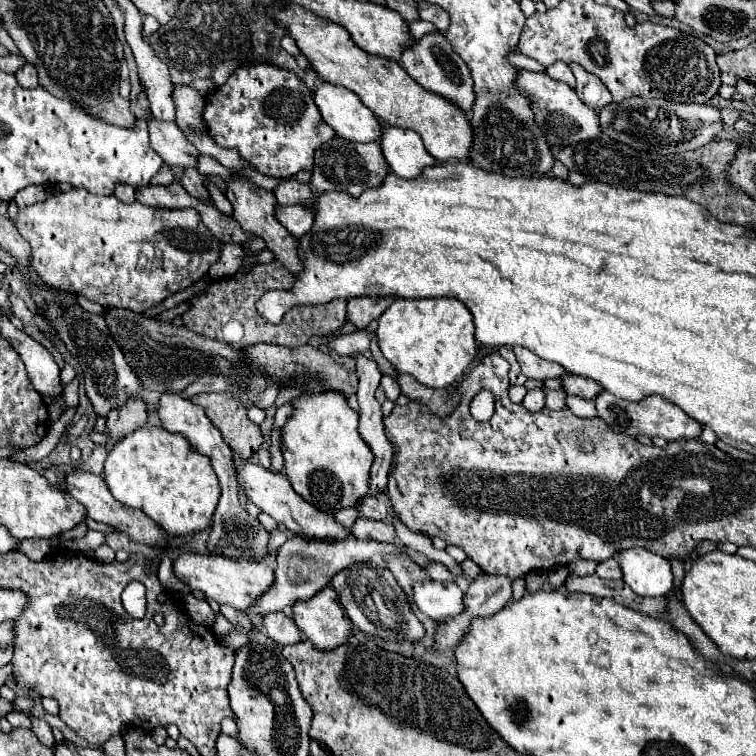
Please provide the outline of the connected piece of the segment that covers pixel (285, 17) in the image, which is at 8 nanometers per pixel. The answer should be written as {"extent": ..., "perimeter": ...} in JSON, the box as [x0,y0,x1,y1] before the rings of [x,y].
{"extent":[272,5,472,163],"perimeter":[[[272,5],[272,15],[280,19],[280,25],[288,29],[288,35],[296,41],[300,53],[310,61],[310,67],[322,81],[342,85],[354,91],[368,107],[380,115],[380,119],[392,127],[418,131],[426,151],[436,157],[440,163],[450,159],[468,159],[468,151],[472,145],[472,127],[466,119],[466,113],[454,107],[448,99],[440,99],[440,95],[432,95],[422,89],[398,61],[374,57],[352,41],[348,31],[330,19],[322,19],[312,11],[296,5]]]}

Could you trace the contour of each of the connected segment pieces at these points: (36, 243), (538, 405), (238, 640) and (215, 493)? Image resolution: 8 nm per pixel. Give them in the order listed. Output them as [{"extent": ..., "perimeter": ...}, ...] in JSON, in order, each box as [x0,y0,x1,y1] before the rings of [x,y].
[{"extent":[14,189,222,313],"perimeter":[[[84,189],[50,195],[46,201],[20,209],[14,225],[36,251],[36,271],[44,283],[76,291],[104,307],[124,307],[136,313],[154,309],[166,297],[202,279],[222,251],[222,243],[204,227],[196,209],[152,209],[138,201],[126,205],[114,195],[92,195]]]},{"extent":[522,389,544,411],"perimeter":[[[534,389],[534,391],[528,391],[528,395],[524,397],[522,405],[528,409],[528,411],[540,411],[544,407],[544,393],[540,389]]]},{"extent":[222,629,250,649],"perimeter":[[[236,629],[236,631],[230,633],[228,637],[222,637],[222,641],[224,641],[224,645],[230,645],[230,647],[234,647],[234,649],[240,649],[240,647],[244,647],[244,645],[250,643],[248,635],[246,635],[242,629]]]},{"extent":[104,425,220,537],"perimeter":[[[146,425],[122,437],[106,457],[104,477],[108,489],[120,503],[142,509],[174,537],[208,529],[220,497],[220,483],[210,459],[200,455],[188,439],[164,427]]]}]

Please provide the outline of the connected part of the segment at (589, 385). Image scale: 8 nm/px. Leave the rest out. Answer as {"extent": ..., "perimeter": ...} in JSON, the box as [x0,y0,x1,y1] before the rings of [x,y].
{"extent":[562,375,602,399],"perimeter":[[[564,375],[562,379],[564,383],[564,391],[570,395],[578,395],[582,399],[596,399],[596,395],[600,395],[602,387],[586,377],[578,377],[578,375]]]}

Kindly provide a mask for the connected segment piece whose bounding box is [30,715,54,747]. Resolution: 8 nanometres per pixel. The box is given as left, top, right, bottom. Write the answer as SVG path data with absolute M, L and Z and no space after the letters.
M30 715L30 719L32 719L32 731L36 733L36 737L38 737L44 745L54 747L54 737L52 737L50 725L48 725L42 717L38 717L38 715Z

